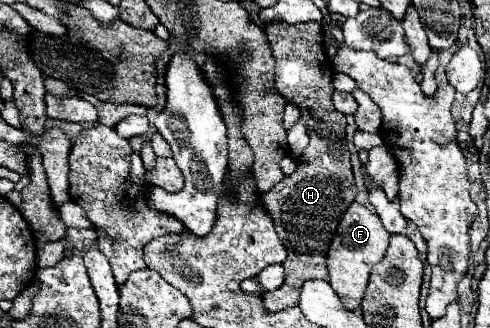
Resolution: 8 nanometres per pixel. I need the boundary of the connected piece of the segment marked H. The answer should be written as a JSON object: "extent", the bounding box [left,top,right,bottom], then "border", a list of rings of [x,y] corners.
{"extent":[262,22,356,312],"border":[[[272,22],[266,26],[266,36],[272,48],[272,56],[276,58],[276,90],[286,98],[286,102],[292,102],[300,108],[302,120],[308,126],[310,134],[310,144],[304,150],[304,154],[298,158],[298,168],[292,176],[286,176],[274,190],[262,194],[262,202],[266,210],[270,212],[276,232],[282,240],[282,244],[288,250],[288,258],[284,260],[284,284],[274,290],[274,292],[264,292],[262,300],[268,312],[278,312],[290,306],[298,304],[298,294],[300,288],[306,280],[310,278],[322,278],[328,280],[328,270],[326,270],[326,252],[330,248],[334,230],[340,222],[340,216],[346,212],[346,208],[354,202],[356,198],[356,182],[352,176],[352,166],[350,166],[350,152],[346,146],[344,138],[344,128],[346,128],[346,116],[332,106],[332,72],[328,66],[328,56],[324,52],[324,42],[322,42],[322,26],[318,22],[306,22],[306,24],[286,24],[286,22]]]}

